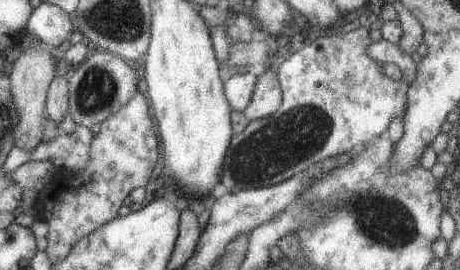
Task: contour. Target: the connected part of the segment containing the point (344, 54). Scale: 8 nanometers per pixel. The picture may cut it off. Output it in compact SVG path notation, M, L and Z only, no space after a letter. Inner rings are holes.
M353 24L342 31L332 30L325 31L324 33L317 33L312 38L302 41L300 44L296 45L296 49L291 51L290 55L286 57L286 60L281 63L275 73L281 89L280 107L278 107L274 113L271 113L265 118L249 121L248 125L246 125L240 133L233 134L232 139L230 140L230 145L224 154L224 159L222 160L219 177L219 183L222 184L228 192L265 188L283 182L289 177L308 169L312 164L318 161L324 161L324 159L332 156L353 151L363 143L366 143L368 139L385 134L389 121L392 118L403 117L405 110L405 93L407 92L408 85L402 78L394 81L390 80L388 77L384 77L384 75L380 73L379 67L381 65L376 63L373 59L370 59L367 54L367 45L372 42L368 35L370 35L368 28L363 28L359 25Z

